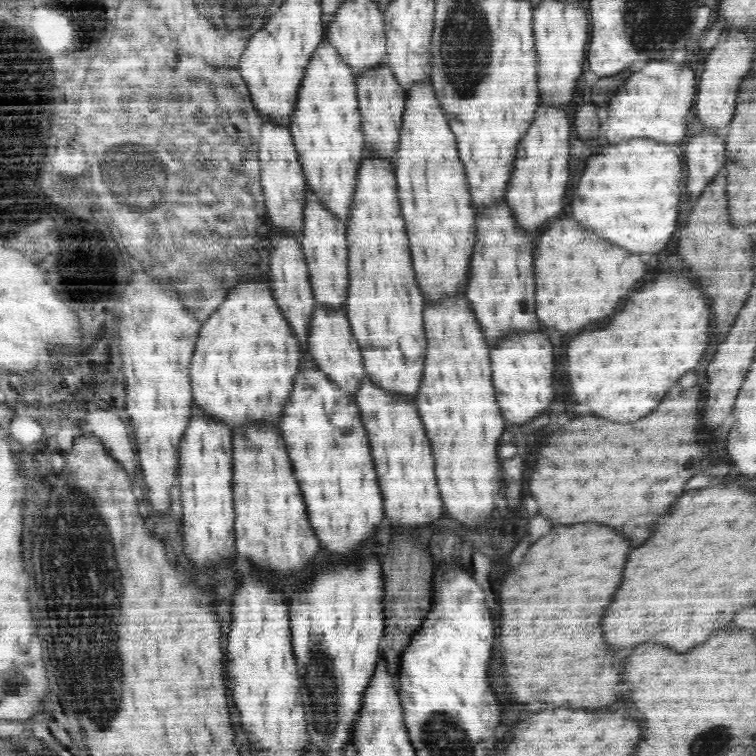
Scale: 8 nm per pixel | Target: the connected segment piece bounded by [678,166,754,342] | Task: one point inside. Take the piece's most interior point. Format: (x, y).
(714, 251)

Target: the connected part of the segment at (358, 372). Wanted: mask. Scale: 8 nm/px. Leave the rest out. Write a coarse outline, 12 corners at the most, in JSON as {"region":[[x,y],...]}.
{"region":[[318,304],[309,355],[354,396],[366,371],[345,309]]}

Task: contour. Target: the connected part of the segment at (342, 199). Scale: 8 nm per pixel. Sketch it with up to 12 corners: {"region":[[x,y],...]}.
{"region":[[328,42],[288,127],[308,189],[345,226],[366,144],[356,76]]}

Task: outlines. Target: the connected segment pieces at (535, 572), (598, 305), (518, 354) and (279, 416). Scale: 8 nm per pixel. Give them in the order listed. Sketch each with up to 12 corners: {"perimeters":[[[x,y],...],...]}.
{"perimeters":[[[554,526],[500,586],[518,702],[602,708],[628,540]],[[556,219],[533,248],[537,317],[578,332],[612,316],[640,254]],[[540,333],[493,346],[502,417],[522,425],[554,402],[554,348]],[[270,282],[201,324],[194,408],[278,424],[302,356]]]}

